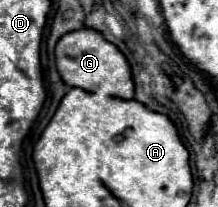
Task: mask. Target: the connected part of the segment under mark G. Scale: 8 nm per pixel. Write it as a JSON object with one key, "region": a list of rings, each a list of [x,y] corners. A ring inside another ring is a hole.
{"region":[[[79,29],[61,37],[55,47],[55,61],[61,79],[69,87],[79,87],[89,93],[105,93],[119,99],[133,99],[133,79],[127,59],[113,43],[105,41],[99,31]]]}

